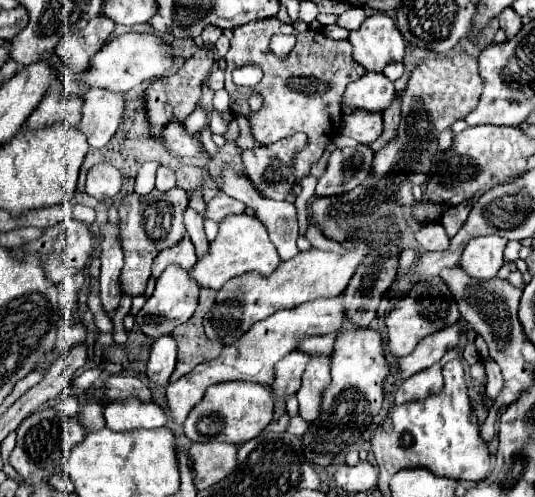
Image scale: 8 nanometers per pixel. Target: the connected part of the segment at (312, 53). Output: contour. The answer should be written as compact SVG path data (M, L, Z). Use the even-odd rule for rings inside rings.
M272 16L270 20L254 20L254 24L244 24L242 28L234 28L234 38L230 40L230 50L226 52L226 90L230 94L230 110L232 114L236 116L246 116L248 122L250 122L250 134L254 136L254 140L258 144L274 144L278 140L282 140L284 136L288 134L294 134L294 132L304 132L308 136L308 142L306 146L298 152L298 156L294 156L294 178L296 180L302 180L304 176L308 176L310 172L310 166L314 162L320 160L320 156L324 154L324 136L326 138L334 138L340 130L340 122L342 122L342 94L348 86L348 82L354 82L358 80L360 76L364 74L364 68L354 62L352 58L352 48L350 48L350 42L348 40L332 40L328 36L324 36L322 32L314 32L314 30L306 30L302 34L294 32L294 28L290 24L284 24L280 22L276 16ZM278 32L284 32L284 34L296 34L296 46L294 50L290 52L288 58L276 58L270 50L268 50L268 42L272 38L272 34L278 34ZM242 64L258 64L262 70L264 70L264 78L262 82L252 88L250 92L260 92L264 96L264 106L260 112L250 112L248 110L248 88L240 88L232 82L232 70L236 66L242 66Z

